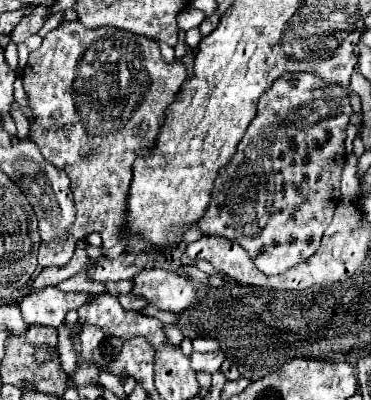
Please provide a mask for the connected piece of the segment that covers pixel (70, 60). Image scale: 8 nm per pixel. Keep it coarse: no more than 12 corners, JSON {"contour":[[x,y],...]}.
{"contour":[[61,22],[29,54],[31,140],[69,174],[67,264],[127,234],[133,160],[187,74],[157,42]]}

